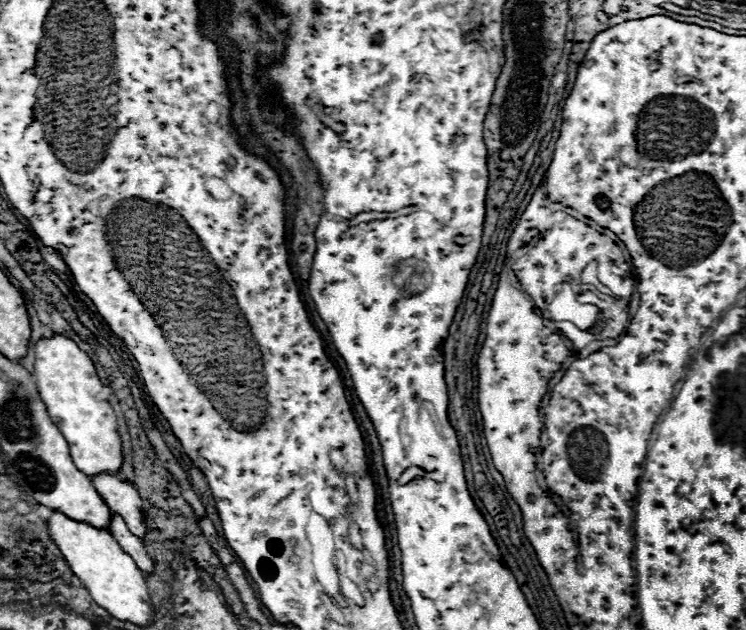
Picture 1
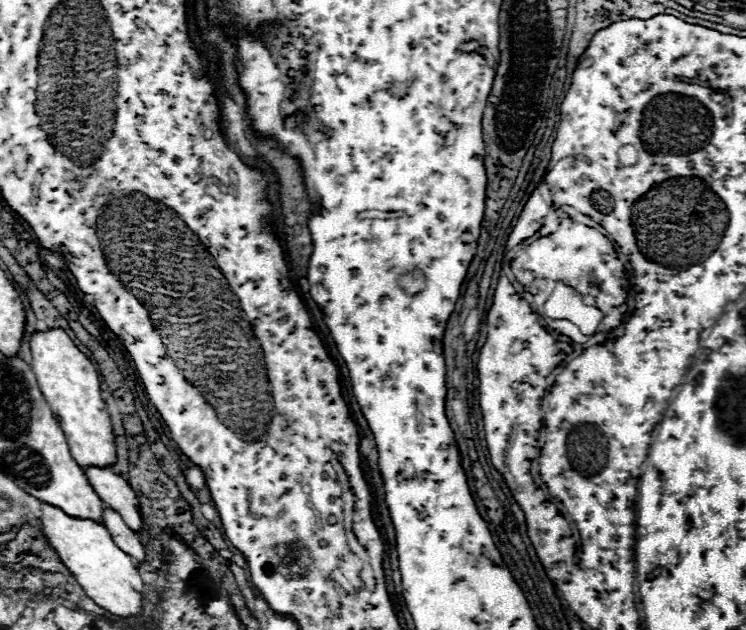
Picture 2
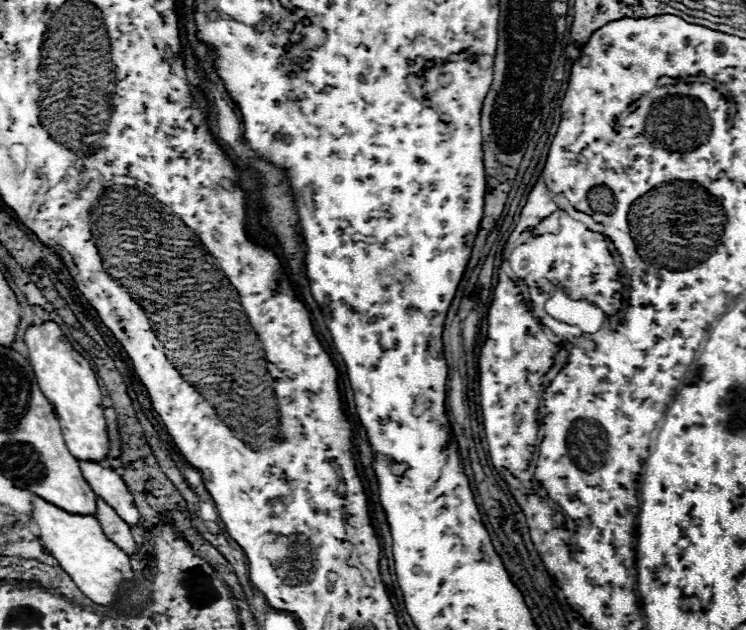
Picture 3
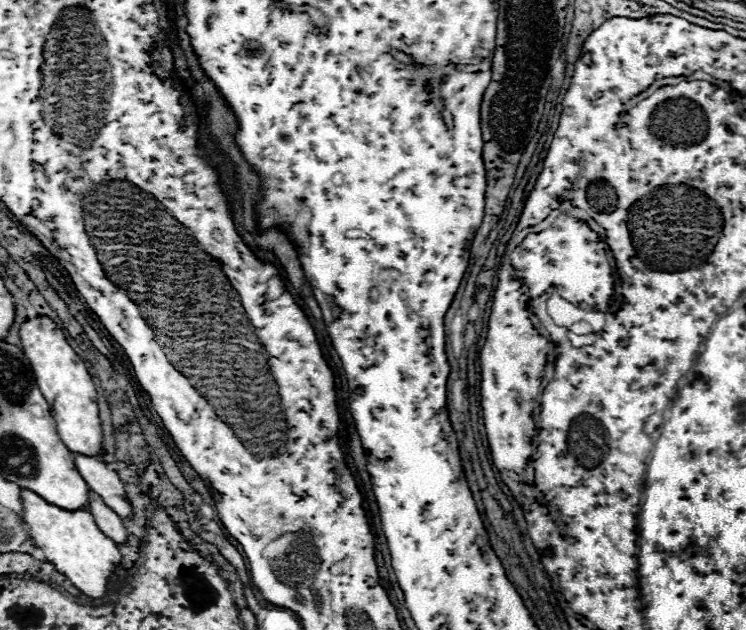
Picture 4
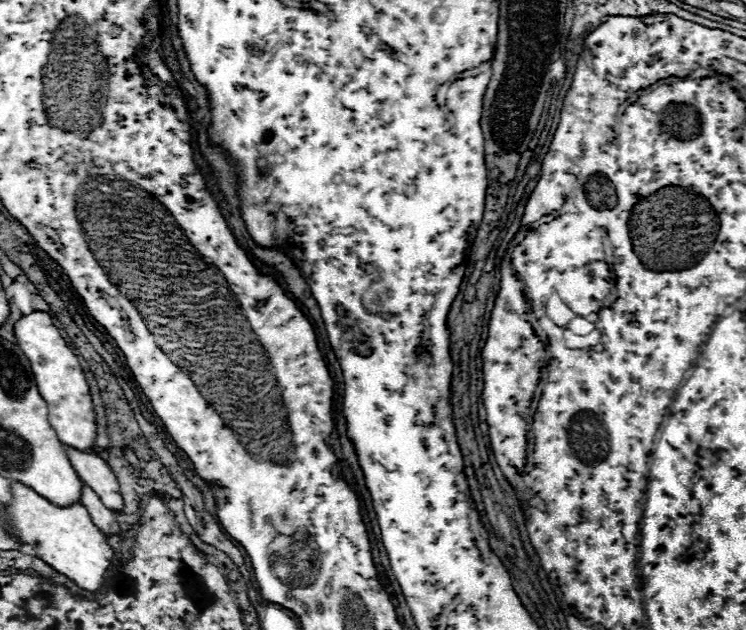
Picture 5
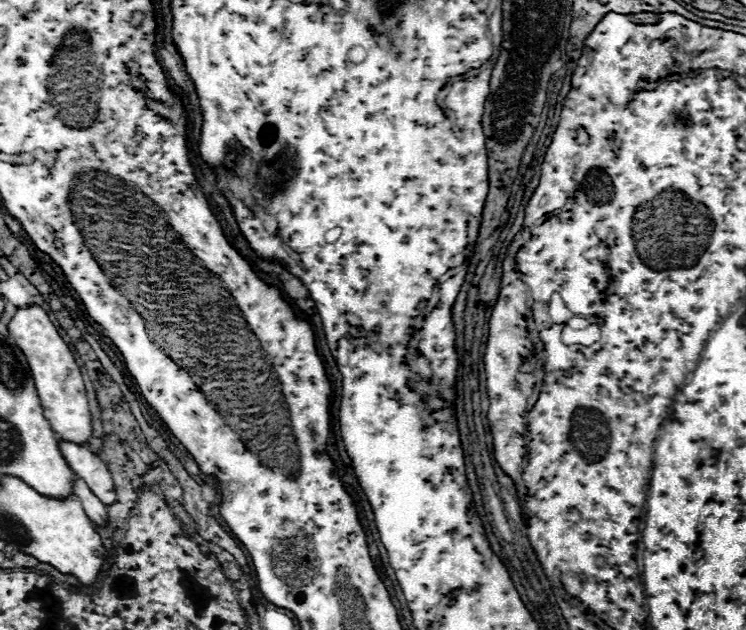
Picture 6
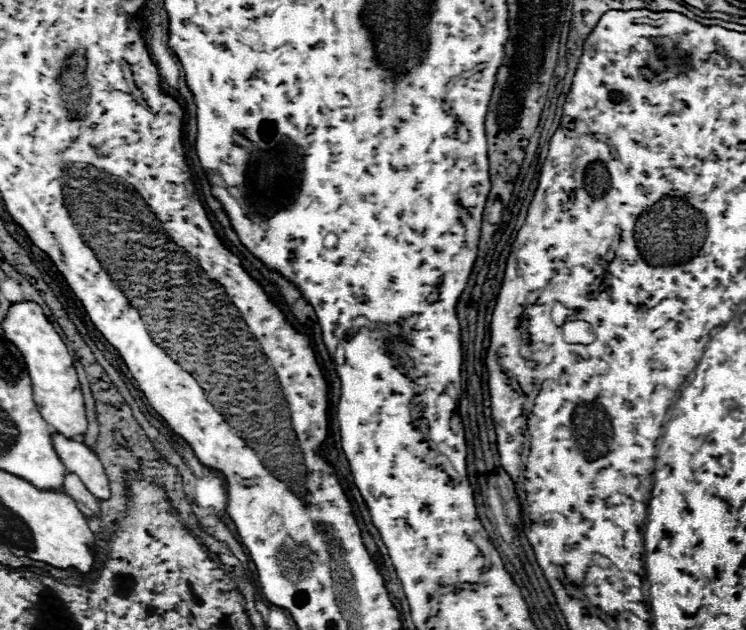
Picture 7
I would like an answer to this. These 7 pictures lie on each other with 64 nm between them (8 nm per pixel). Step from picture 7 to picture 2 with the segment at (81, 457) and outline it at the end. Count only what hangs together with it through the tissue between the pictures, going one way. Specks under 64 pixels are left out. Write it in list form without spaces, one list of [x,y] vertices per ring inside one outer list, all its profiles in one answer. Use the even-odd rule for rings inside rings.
[[[86,468],[86,476],[94,492],[100,496],[100,500],[106,506],[110,506],[114,512],[120,512],[128,528],[132,528],[134,532],[142,530],[142,514],[140,514],[138,496],[122,476],[114,474],[108,468]]]

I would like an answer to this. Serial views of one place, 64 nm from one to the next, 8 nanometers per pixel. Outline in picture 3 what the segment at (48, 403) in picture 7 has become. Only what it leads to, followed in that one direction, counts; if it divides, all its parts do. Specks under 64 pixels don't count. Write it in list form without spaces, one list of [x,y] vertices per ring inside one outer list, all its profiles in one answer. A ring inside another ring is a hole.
[[[44,322],[42,326],[30,326],[24,334],[24,342],[30,352],[28,360],[36,374],[38,386],[58,416],[60,430],[70,454],[74,454],[76,460],[88,460],[88,462],[106,460],[110,450],[110,440],[102,410],[98,378],[88,360],[84,360],[72,348],[60,326],[54,322]]]

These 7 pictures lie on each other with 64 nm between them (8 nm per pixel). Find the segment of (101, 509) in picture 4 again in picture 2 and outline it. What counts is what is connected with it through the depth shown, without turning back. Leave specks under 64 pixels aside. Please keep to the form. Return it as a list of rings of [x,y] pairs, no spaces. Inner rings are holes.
[[[104,508],[104,526],[108,528],[112,540],[124,550],[128,552],[136,562],[144,562],[146,554],[144,554],[144,546],[138,540],[138,534],[132,532],[126,522],[120,518],[118,512],[114,512],[112,508]]]

